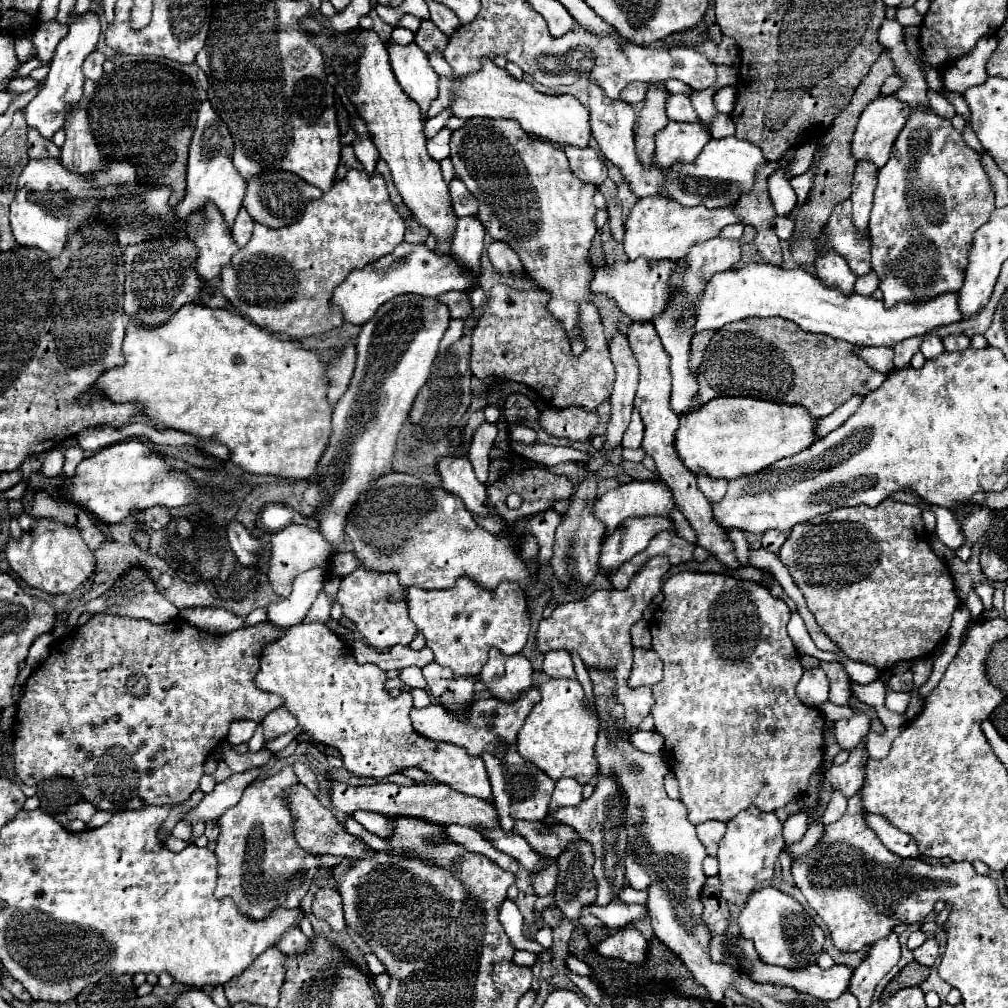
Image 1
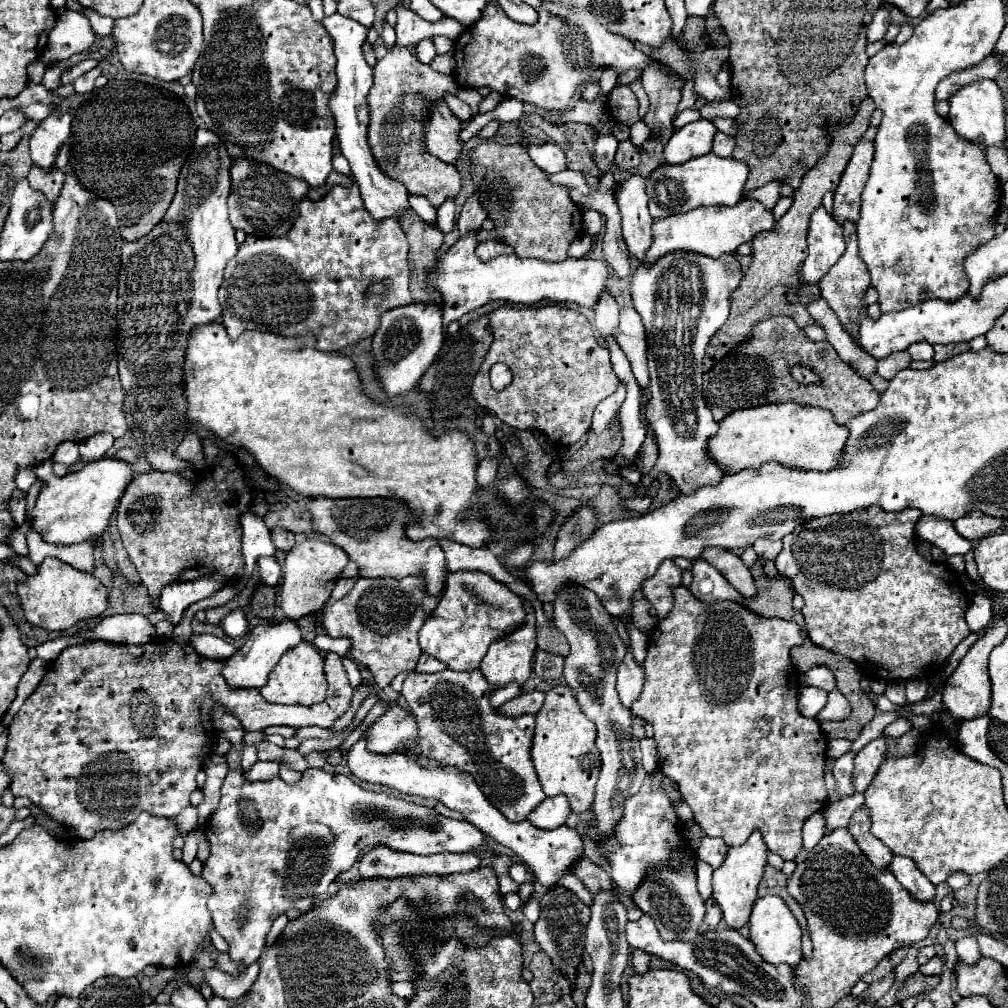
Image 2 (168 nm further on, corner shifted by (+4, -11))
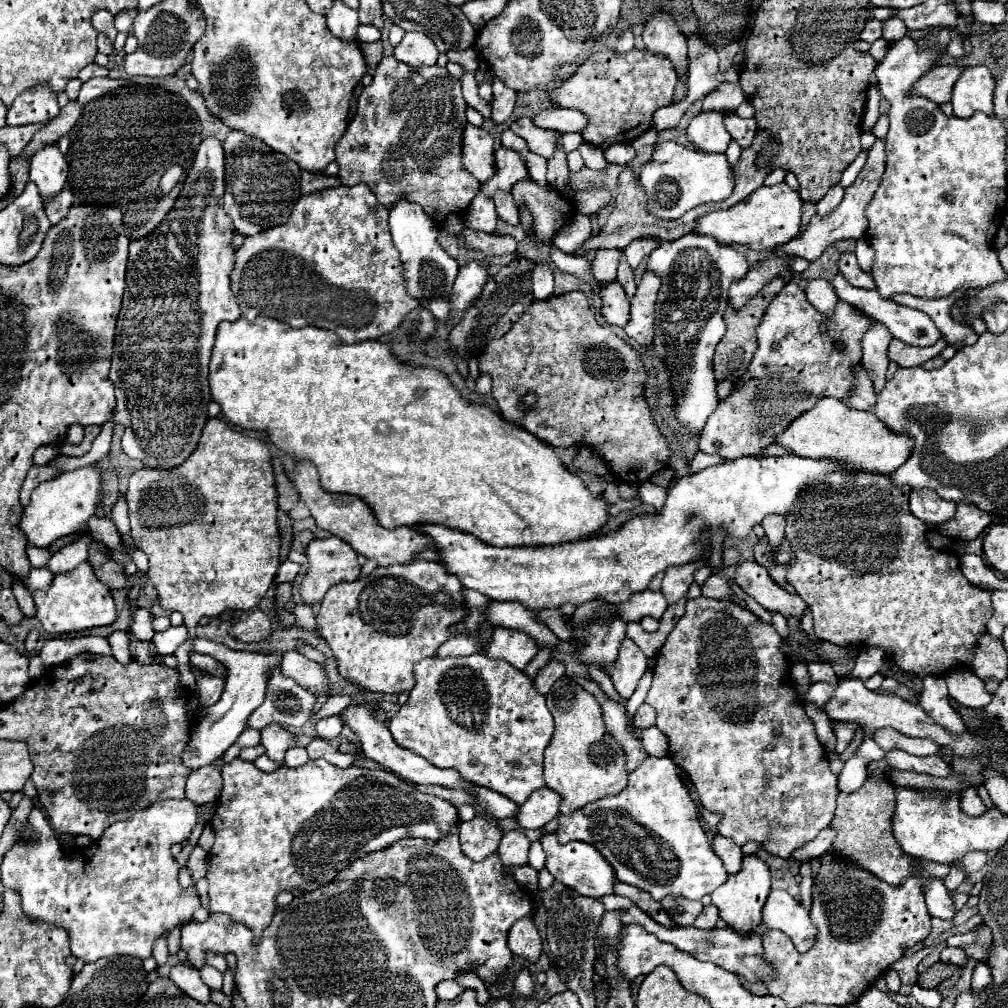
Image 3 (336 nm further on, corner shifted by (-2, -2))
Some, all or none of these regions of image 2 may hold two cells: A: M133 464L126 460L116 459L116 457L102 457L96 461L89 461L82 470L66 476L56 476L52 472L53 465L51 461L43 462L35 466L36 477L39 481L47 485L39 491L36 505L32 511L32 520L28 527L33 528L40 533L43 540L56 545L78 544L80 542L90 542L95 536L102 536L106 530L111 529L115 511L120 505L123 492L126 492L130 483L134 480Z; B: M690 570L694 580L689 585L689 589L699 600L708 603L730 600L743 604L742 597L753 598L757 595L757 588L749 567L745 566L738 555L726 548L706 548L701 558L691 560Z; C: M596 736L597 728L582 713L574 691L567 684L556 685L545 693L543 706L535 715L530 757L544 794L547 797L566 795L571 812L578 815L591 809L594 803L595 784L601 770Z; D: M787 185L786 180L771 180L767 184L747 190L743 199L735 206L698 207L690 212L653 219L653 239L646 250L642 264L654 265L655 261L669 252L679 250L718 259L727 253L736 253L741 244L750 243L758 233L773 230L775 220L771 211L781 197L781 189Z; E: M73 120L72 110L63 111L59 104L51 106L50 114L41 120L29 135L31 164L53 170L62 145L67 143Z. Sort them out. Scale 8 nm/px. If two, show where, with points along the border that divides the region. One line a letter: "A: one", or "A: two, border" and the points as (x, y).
A: one
B: two, border (701, 556), (721, 575), (742, 596)
C: one
D: two, border (743, 197), (757, 200), (770, 211)
E: one

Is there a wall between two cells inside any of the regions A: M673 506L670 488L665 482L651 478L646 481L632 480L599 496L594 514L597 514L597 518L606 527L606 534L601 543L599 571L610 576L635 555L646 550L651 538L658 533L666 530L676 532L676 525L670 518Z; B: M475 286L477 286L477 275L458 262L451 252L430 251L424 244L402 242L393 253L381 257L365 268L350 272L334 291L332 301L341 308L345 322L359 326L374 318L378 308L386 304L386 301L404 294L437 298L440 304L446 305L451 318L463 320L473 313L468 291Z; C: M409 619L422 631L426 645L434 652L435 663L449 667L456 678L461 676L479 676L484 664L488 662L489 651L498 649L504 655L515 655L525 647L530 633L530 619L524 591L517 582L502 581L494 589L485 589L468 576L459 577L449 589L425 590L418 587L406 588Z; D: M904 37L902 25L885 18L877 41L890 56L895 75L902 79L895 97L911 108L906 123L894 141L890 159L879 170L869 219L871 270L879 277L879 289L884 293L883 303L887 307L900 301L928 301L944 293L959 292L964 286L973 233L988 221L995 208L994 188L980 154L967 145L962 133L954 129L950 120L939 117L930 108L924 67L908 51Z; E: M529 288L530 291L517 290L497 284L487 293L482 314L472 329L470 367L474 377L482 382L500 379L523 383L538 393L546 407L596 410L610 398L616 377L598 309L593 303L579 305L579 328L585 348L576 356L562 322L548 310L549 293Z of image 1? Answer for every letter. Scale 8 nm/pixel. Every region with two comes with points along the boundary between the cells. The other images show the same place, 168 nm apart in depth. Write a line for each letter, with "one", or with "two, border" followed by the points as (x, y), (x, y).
A: two, border (669, 518), (664, 515), (643, 515), (626, 518), (611, 533), (606, 534)
B: two, border (467, 292), (450, 290), (442, 292), (437, 298)
C: one
D: one
E: one

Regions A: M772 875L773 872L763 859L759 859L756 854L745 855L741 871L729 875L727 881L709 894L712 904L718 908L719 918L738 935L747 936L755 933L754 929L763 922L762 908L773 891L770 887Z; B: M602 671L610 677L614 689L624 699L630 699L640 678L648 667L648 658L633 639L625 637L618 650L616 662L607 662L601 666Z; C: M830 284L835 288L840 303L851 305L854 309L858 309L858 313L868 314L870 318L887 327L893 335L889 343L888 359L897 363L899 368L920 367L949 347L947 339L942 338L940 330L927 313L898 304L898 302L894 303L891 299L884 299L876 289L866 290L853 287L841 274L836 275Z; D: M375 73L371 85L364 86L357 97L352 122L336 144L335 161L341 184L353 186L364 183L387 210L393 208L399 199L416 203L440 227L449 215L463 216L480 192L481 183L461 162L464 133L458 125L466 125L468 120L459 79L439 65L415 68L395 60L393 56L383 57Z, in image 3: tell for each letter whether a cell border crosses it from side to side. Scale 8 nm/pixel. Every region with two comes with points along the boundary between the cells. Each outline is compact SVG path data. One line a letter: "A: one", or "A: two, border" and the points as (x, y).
A: one
B: one
C: two, border (893, 338), (898, 338), (915, 346), (928, 346), (941, 338)
D: one

